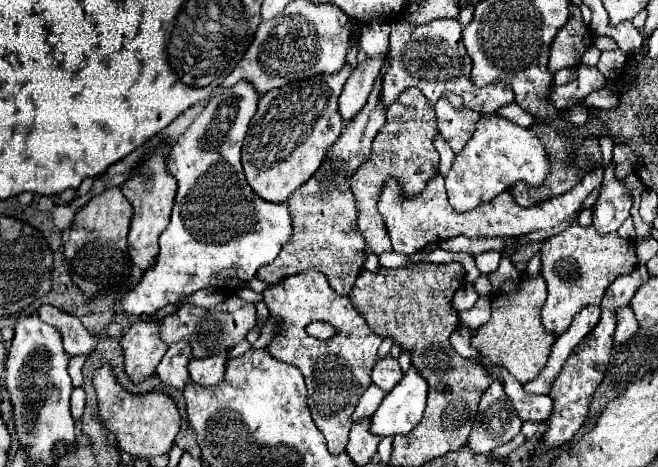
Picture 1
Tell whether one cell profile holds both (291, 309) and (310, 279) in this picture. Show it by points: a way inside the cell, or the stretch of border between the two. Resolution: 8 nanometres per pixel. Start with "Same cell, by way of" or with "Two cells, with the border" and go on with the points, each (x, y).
Same cell, by way of (291, 308)

